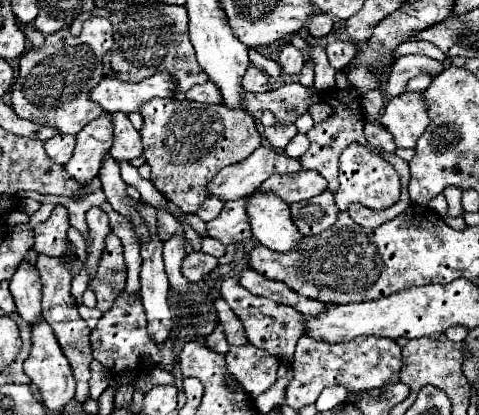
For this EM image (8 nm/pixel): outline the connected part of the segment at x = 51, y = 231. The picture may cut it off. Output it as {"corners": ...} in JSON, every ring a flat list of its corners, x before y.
{"corners":[[55,206,49,220,37,224,35,230,35,246,37,254,45,256,61,256,67,250,67,230,69,230,69,214,65,206]]}

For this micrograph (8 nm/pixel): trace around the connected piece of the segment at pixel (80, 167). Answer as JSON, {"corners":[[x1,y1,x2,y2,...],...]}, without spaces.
{"corners":[[101,114,77,134,75,154,65,164,65,170,75,180,81,180,81,184,89,182,99,174,99,168,111,144,113,144,113,118,109,114]]}

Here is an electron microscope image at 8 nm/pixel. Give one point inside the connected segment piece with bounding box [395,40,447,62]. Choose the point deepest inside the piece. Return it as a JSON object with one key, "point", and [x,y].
{"point":[417,46]}

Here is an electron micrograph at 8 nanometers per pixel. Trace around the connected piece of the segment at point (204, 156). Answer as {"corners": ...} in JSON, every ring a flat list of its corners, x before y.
{"corners":[[153,98,141,106,143,116,143,144,145,144,145,160,151,166,151,182,153,186,173,202,181,212,195,214,197,208,203,204,205,184,225,166,245,160,253,150,261,146,261,136,255,128,253,116,245,110,231,110,225,104,197,104,185,98]]}

